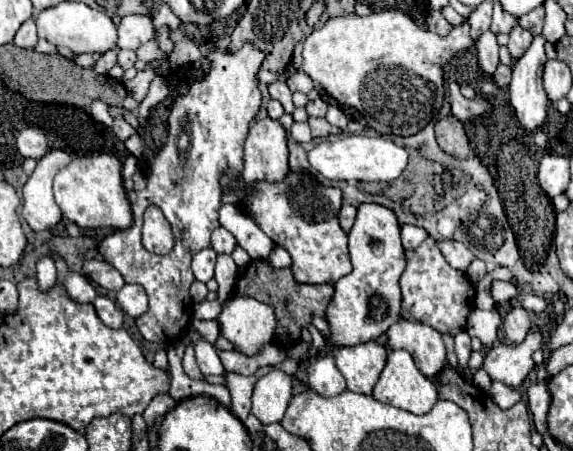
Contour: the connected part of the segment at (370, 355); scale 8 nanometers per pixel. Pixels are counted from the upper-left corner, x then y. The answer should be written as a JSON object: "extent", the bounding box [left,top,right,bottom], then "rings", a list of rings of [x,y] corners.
{"extent":[334,340,386,394],"rings":[[[374,340],[358,346],[342,346],[334,360],[348,384],[348,390],[370,394],[386,364],[386,348]]]}

